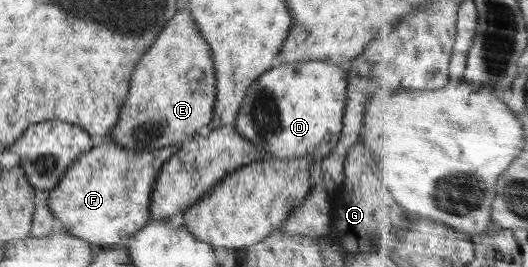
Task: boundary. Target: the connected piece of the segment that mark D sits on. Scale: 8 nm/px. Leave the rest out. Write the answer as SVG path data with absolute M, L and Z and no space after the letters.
M307 61L281 63L271 68L248 87L234 128L260 150L261 159L305 157L313 162L326 160L341 138L350 88L347 67Z

